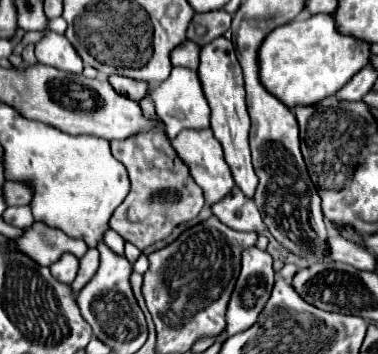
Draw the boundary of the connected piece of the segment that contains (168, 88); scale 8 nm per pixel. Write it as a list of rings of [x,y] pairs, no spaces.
[[[174,67],[170,77],[164,83],[160,83],[156,89],[150,91],[150,97],[154,101],[158,117],[166,125],[168,137],[178,135],[178,131],[182,131],[182,129],[202,129],[202,127],[210,125],[210,107],[202,93],[198,73],[188,67]]]

